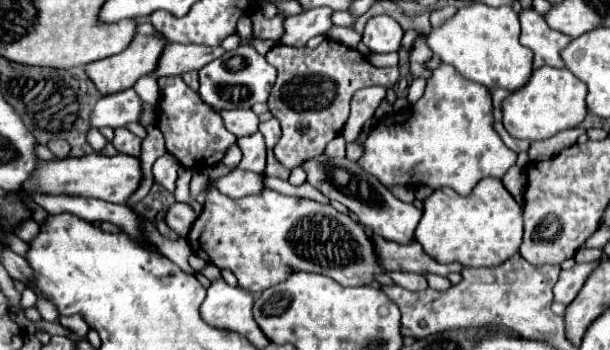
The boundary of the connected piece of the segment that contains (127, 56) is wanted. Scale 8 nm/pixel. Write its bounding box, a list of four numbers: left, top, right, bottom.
[87,16,169,96]

